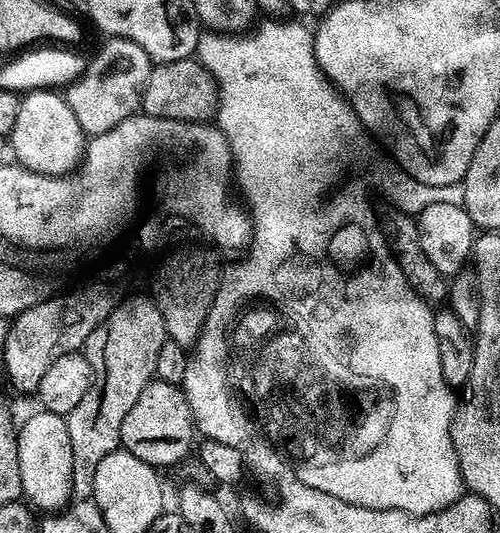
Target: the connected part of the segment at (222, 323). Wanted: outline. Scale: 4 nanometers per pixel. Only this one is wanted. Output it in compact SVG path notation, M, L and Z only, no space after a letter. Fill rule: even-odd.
M269 18L264 21L266 24L258 23L256 25L255 31L252 34L205 34L202 35L200 42L197 44L197 50L195 53L196 59L200 60L203 67L208 70L213 76L213 80L217 83L217 99L219 101L217 105L217 111L215 113L215 123L218 128L220 128L221 133L227 138L227 142L229 143L229 154L231 157L231 168L235 173L235 184L241 187L241 196L245 199L243 202L244 207L247 209L248 215L251 217L251 241L247 246L247 253L249 252L249 257L246 258L245 261L242 262L240 270L233 270L222 279L221 287L218 287L216 299L214 299L209 313L203 322L203 326L201 327L202 333L208 334L209 331L212 330L213 326L217 325L217 349L213 352L213 358L209 358L207 356L198 360L193 358L189 359L187 362L187 370L185 371L185 376L181 380L180 386L184 389L187 404L190 407L191 418L193 419L193 427L196 429L198 433L201 432L205 440L214 440L217 443L225 443L225 444L233 444L233 445L242 445L243 439L246 439L247 434L243 430L243 421L241 420L241 413L237 412L237 408L234 408L232 401L227 400L227 394L233 394L237 388L245 388L245 378L259 378L259 368L261 368L261 360L263 360L263 354L265 354L265 350L277 340L277 338L283 338L283 336L295 336L299 342L301 342L301 350L305 350L305 346L307 346L307 342L311 339L312 336L328 336L330 338L336 338L336 336L353 336L353 348L357 351L357 356L353 353L351 347L345 344L334 344L331 343L327 345L327 364L301 364L299 366L299 374L295 376L295 378L291 378L291 380L287 380L287 382L275 382L275 404L265 404L265 412L257 418L257 420L261 420L261 418L265 418L265 422L260 426L279 426L279 428L285 428L285 430L281 430L283 434L285 434L285 446L287 446L287 450L281 451L282 457L287 458L288 463L291 465L294 472L297 473L297 476L300 480L308 481L311 478L312 486L315 490L323 490L323 494L331 494L331 498L339 498L339 502L347 502L348 504L354 504L355 506L363 506L364 508L378 508L379 510L387 510L388 508L398 508L399 510L403 510L404 512L410 512L413 516L422 516L423 514L427 514L428 512L438 512L439 510L443 510L447 506L451 506L451 502L455 502L460 496L463 495L463 485L461 483L461 474L459 472L459 462L455 458L455 446L451 446L451 434L449 433L449 423L451 422L451 418L453 417L453 412L457 408L458 397L455 395L454 389L450 386L449 383L445 381L443 378L443 366L439 362L439 342L435 338L435 334L433 333L433 325L431 323L431 308L430 305L425 301L424 298L416 292L409 283L403 278L403 274L399 270L399 266L396 262L393 261L393 255L389 253L389 247L385 244L385 238L381 234L381 229L378 227L379 220L375 215L373 217L373 208L371 205L365 201L365 192L360 188L359 185L356 184L353 180L345 180L349 176L349 167L353 164L353 156L358 155L359 152L359 137L357 138L357 128L360 129L362 127L361 120L353 113L353 108L349 105L349 101L345 99L344 96L341 95L340 92L337 91L337 87L333 85L332 80L326 76L325 71L321 69L319 62L317 61L317 54L315 52L315 46L313 45L313 37L314 33L311 31L311 28L308 28L305 24L281 24L285 22L278 22L276 19ZM299 398L325 398L325 400L321 400L323 404L325 404L325 414L321 414L323 410L319 408L319 406L313 406L313 404L317 404L317 402L305 402L307 404L307 414L297 414L295 412L295 404L299 404ZM323 456L343 456L343 462L347 462L347 464L332 464L330 468L319 468L317 466L323 462Z

